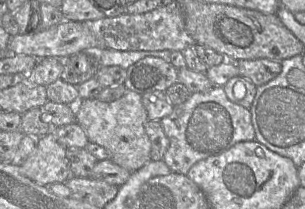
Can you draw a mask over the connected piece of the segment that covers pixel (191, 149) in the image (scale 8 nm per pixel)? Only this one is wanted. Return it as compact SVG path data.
M213 86L207 92L192 93L160 122L169 140L162 160L172 172L183 175L200 160L219 155L238 142L255 140L250 110L231 102L220 86Z

